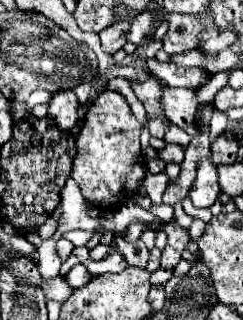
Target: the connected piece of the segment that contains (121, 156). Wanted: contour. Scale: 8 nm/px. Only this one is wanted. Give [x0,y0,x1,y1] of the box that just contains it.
[70,92,146,208]

